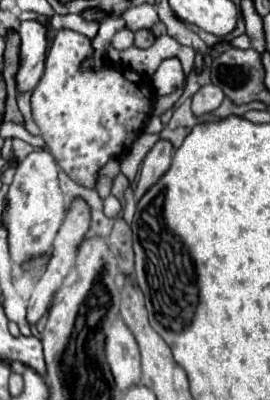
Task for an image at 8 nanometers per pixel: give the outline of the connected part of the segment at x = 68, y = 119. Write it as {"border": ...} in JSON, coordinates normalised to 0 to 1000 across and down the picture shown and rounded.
{"border":[[[222,73],[200,88],[200,108],[178,123],[163,188],[133,223],[119,228],[119,298],[148,318],[148,338],[163,343],[178,378],[200,388],[207,413],[211,408],[222,413],[222,420],[215,415],[222,468],[230,468],[222,433],[244,433],[311,468],[348,468],[356,428],[378,413],[393,413],[415,393],[444,393],[452,378],[474,373],[474,358],[496,343],[511,343],[511,333],[533,318],[533,303],[563,278],[563,223],[519,188],[430,163],[385,163],[363,178],[304,178],[296,163],[311,153],[311,138],[341,138],[333,98],[281,78]]]}

